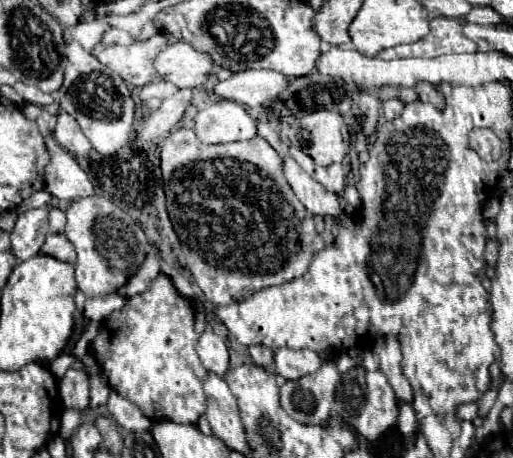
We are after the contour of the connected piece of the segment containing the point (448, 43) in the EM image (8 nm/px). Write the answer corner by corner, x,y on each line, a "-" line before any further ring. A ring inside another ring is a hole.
435,17
431,19
431,31
425,39
409,45
397,45
383,49
381,59
401,59
401,57
437,57
445,53
475,53
475,41
463,35
463,25
459,19

